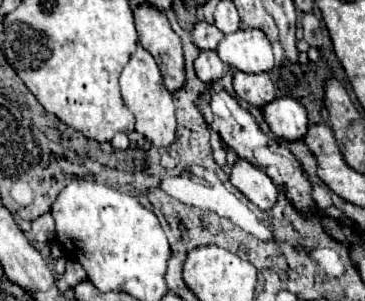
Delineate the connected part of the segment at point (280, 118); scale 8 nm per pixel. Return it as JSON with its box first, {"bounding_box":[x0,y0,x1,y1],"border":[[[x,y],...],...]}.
{"bounding_box":[263,97,307,141],"border":[[[279,97],[263,105],[263,117],[275,137],[299,141],[307,135],[307,111],[291,97]]]}

